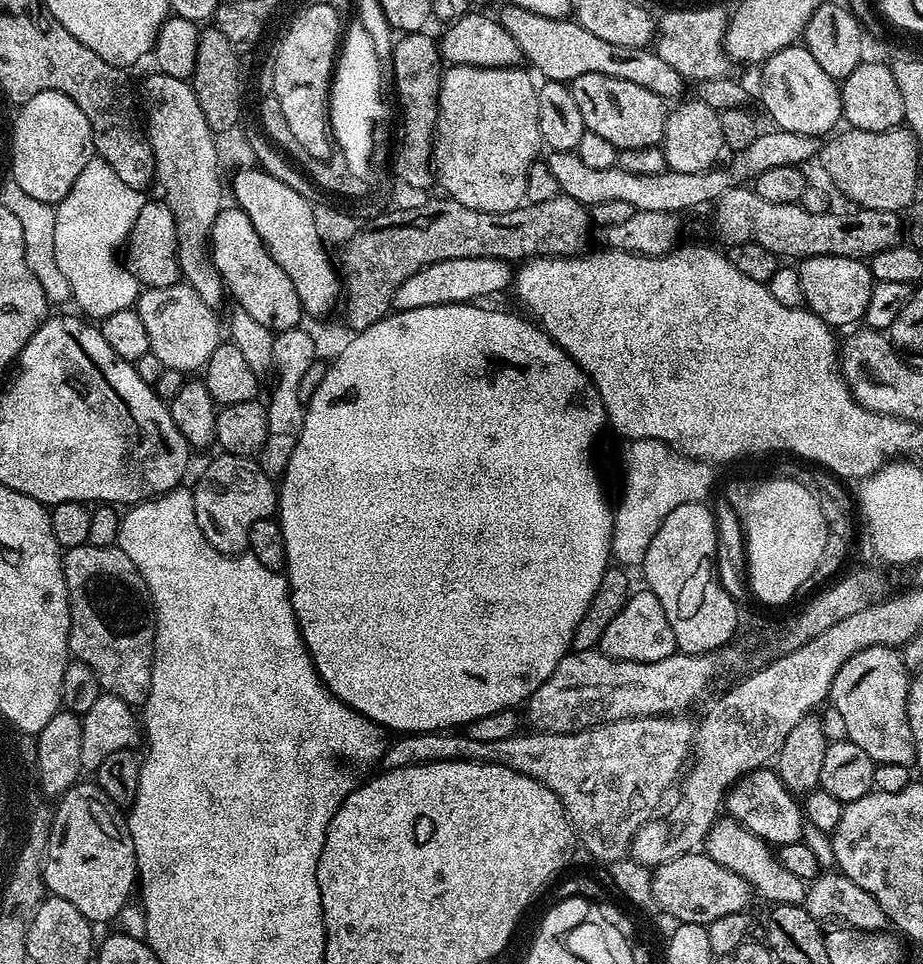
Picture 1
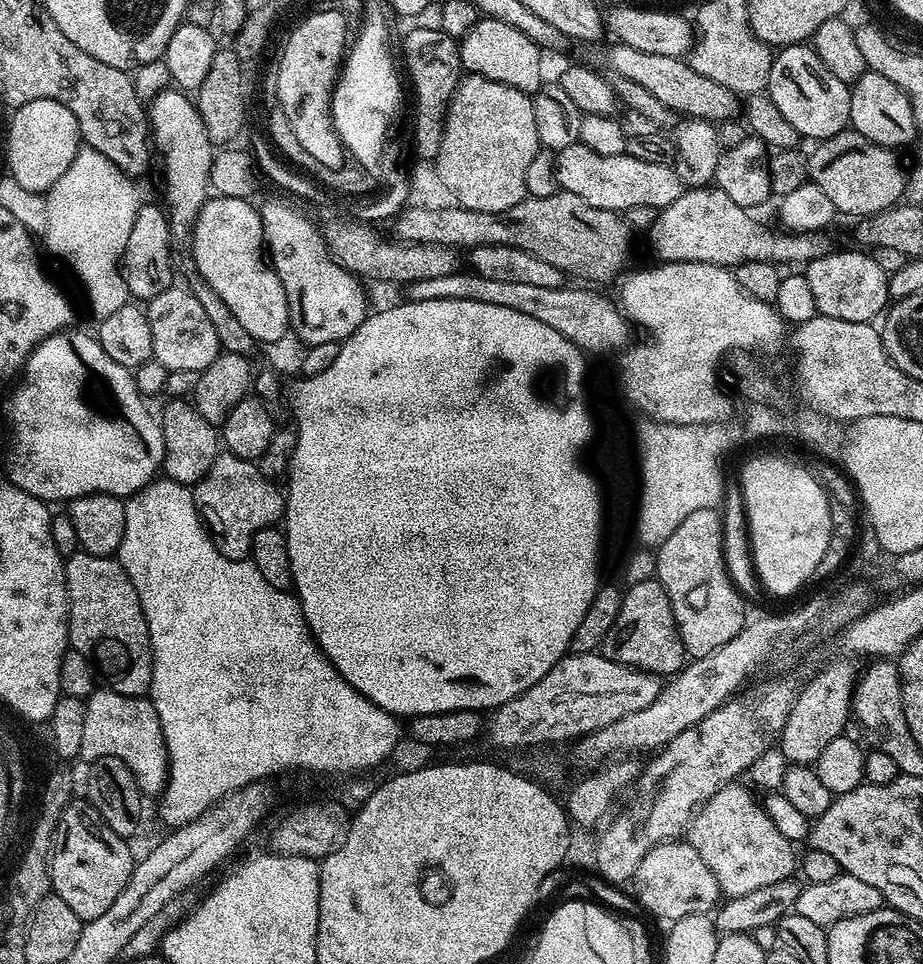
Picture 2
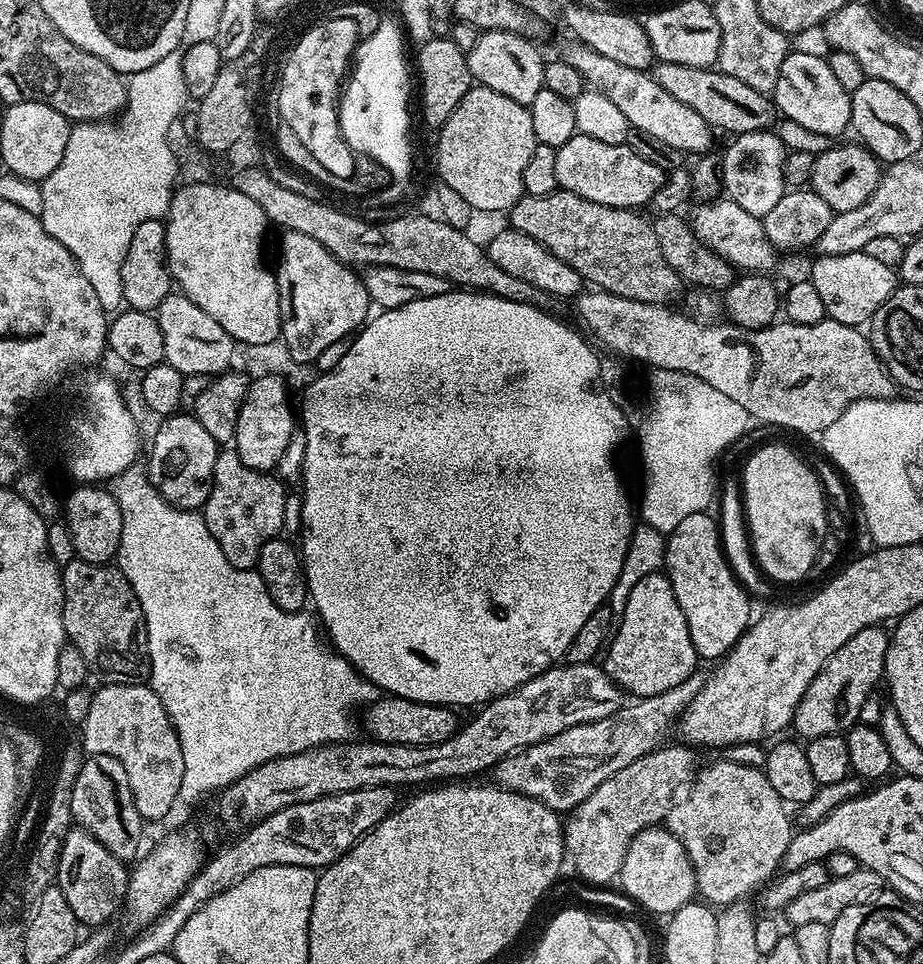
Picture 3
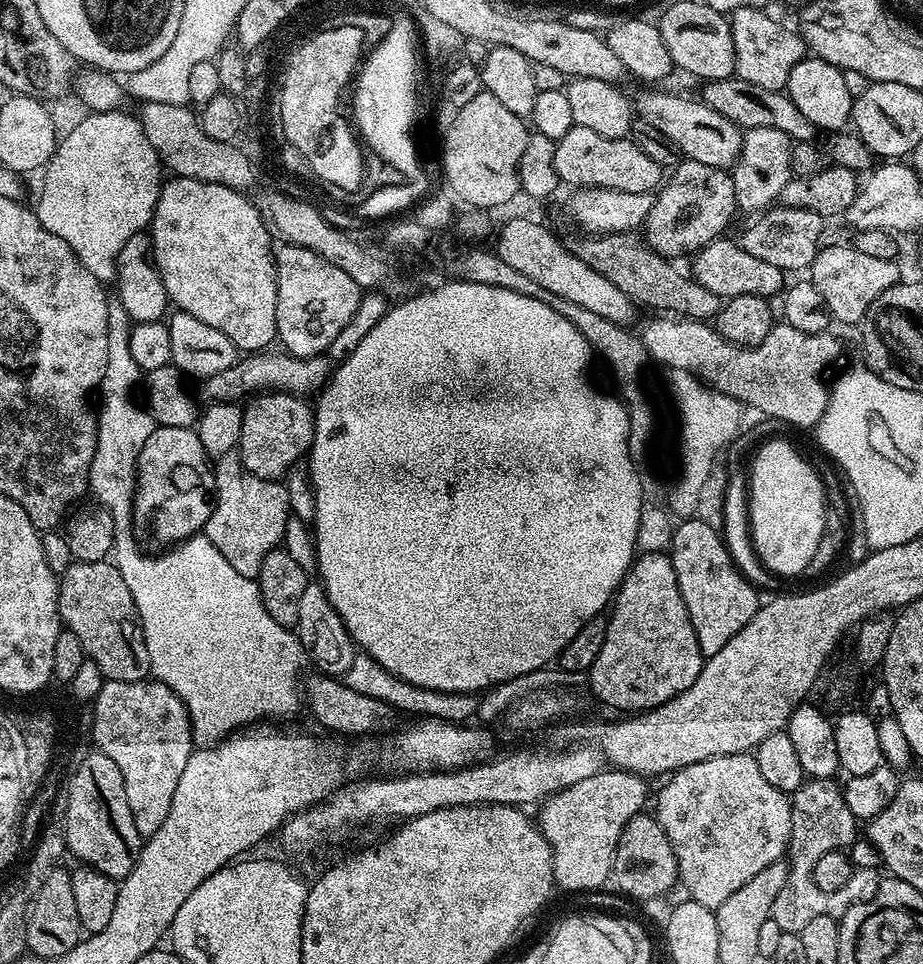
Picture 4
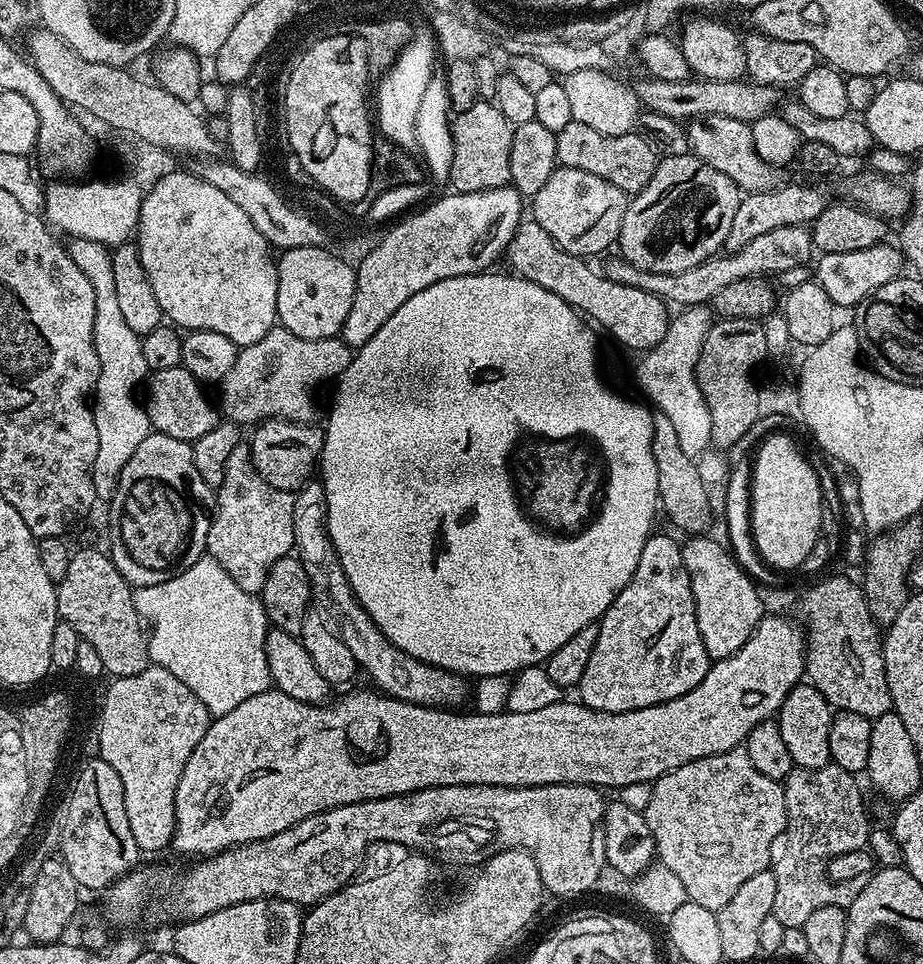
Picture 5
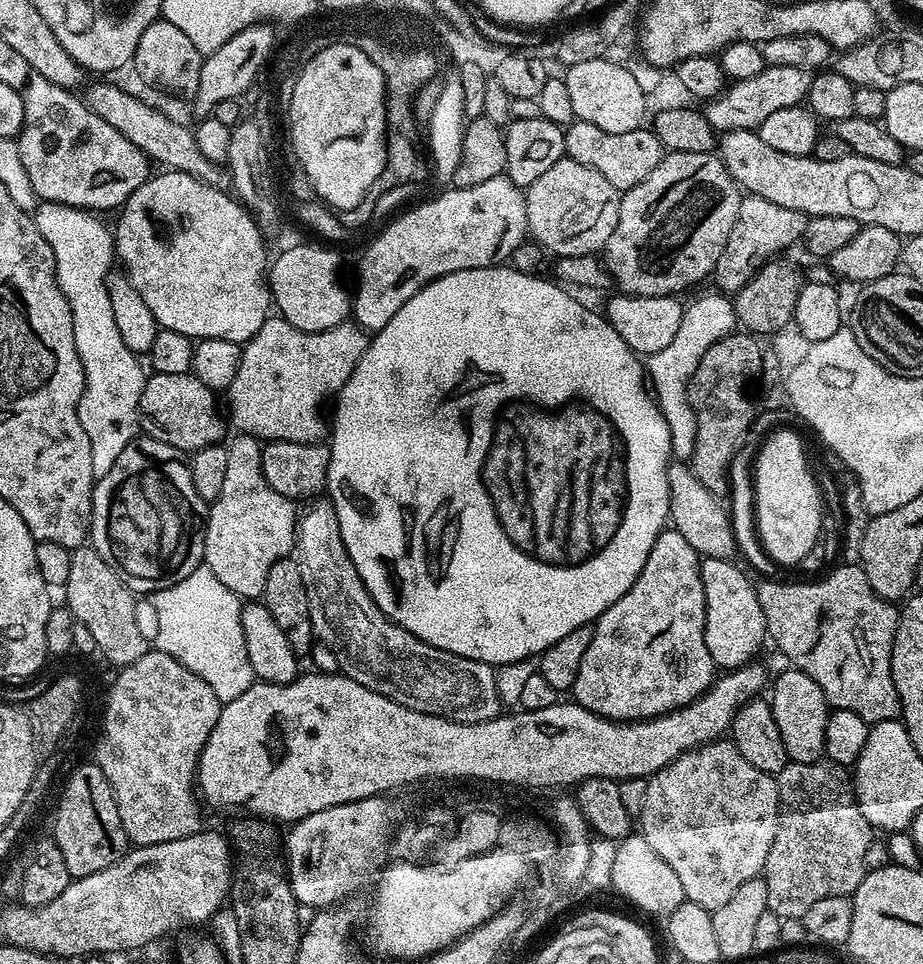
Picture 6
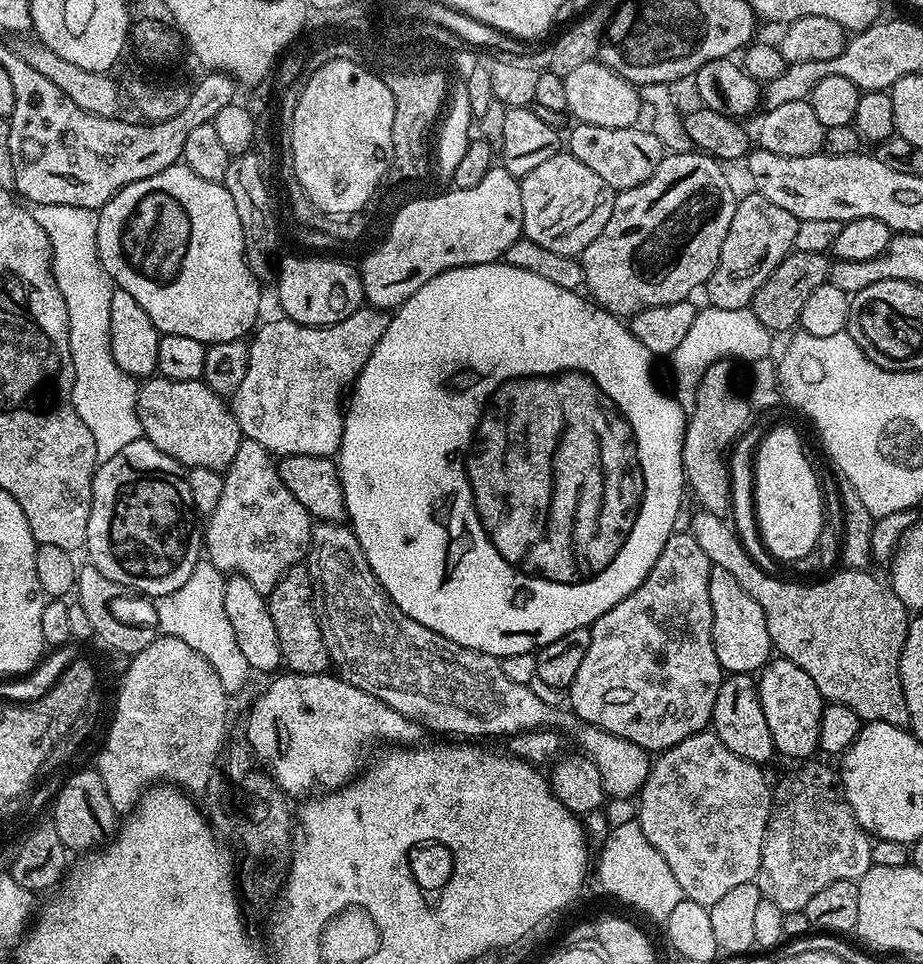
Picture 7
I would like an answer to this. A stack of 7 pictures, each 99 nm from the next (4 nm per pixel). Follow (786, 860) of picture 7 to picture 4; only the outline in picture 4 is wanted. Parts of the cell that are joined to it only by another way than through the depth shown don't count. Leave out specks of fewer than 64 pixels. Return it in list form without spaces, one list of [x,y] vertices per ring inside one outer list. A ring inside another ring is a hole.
[[[805,779],[800,785],[797,792],[791,793],[792,802],[792,836],[788,840],[788,851],[786,859],[788,861],[788,877],[786,878],[786,886],[782,886],[782,891],[778,894],[778,898],[774,898],[774,906],[770,919],[778,922],[781,932],[799,932],[802,926],[808,925],[813,918],[822,918],[823,916],[835,916],[837,918],[844,915],[850,905],[861,904],[870,898],[874,898],[874,894],[878,890],[882,879],[881,873],[877,870],[855,869],[850,878],[850,882],[846,882],[846,886],[842,886],[842,890],[834,890],[834,894],[826,894],[826,890],[818,890],[818,886],[812,877],[814,870],[814,862],[818,862],[818,858],[822,858],[822,854],[830,854],[837,850],[847,849],[848,845],[854,843],[858,838],[857,818],[850,812],[850,808],[846,804],[843,787],[835,779],[831,780],[813,780]]]

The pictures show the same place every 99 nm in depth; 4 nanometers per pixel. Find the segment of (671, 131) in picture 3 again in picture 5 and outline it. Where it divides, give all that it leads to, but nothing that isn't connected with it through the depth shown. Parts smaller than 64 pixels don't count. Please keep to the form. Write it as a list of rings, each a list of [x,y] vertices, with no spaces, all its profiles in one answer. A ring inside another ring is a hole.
[[[698,116],[687,121],[686,131],[691,155],[726,174],[726,178],[733,180],[745,193],[764,192],[773,187],[773,165],[766,163],[758,150],[754,150],[752,125],[749,121],[721,116]]]

